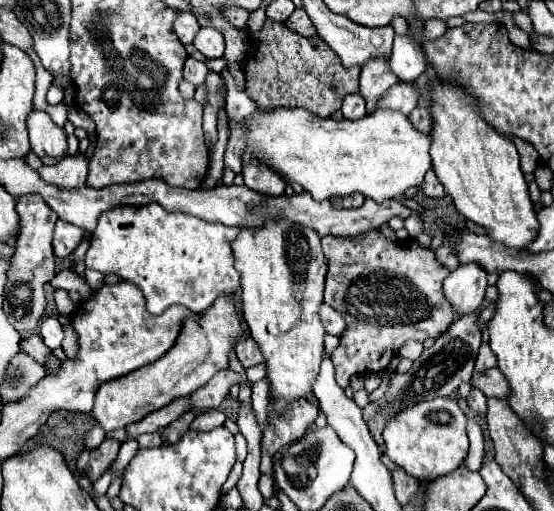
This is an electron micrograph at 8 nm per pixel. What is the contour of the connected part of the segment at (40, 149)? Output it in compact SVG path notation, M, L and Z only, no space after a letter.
M33 110L27 124L29 124L31 150L41 158L43 164L53 166L67 156L65 132L51 120L47 112Z

